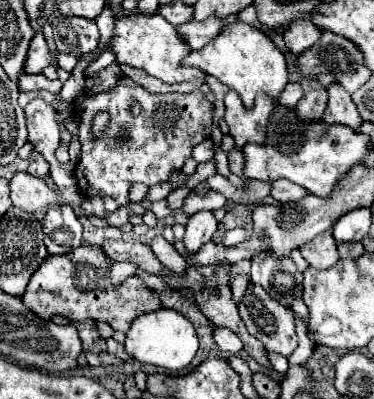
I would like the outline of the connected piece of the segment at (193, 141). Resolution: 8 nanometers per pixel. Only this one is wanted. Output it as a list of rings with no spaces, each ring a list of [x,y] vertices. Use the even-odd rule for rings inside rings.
[[[122,76],[118,84],[106,92],[84,92],[74,100],[74,108],[78,118],[78,140],[82,142],[80,162],[74,170],[78,190],[82,196],[110,196],[120,206],[128,204],[128,190],[132,182],[152,186],[166,182],[172,170],[182,168],[190,158],[192,148],[210,138],[214,114],[214,106],[200,90],[192,94],[150,94],[128,76]],[[132,100],[136,100],[142,108],[138,116],[130,114]],[[96,110],[108,110],[110,126],[102,138],[90,140],[88,124]]]

